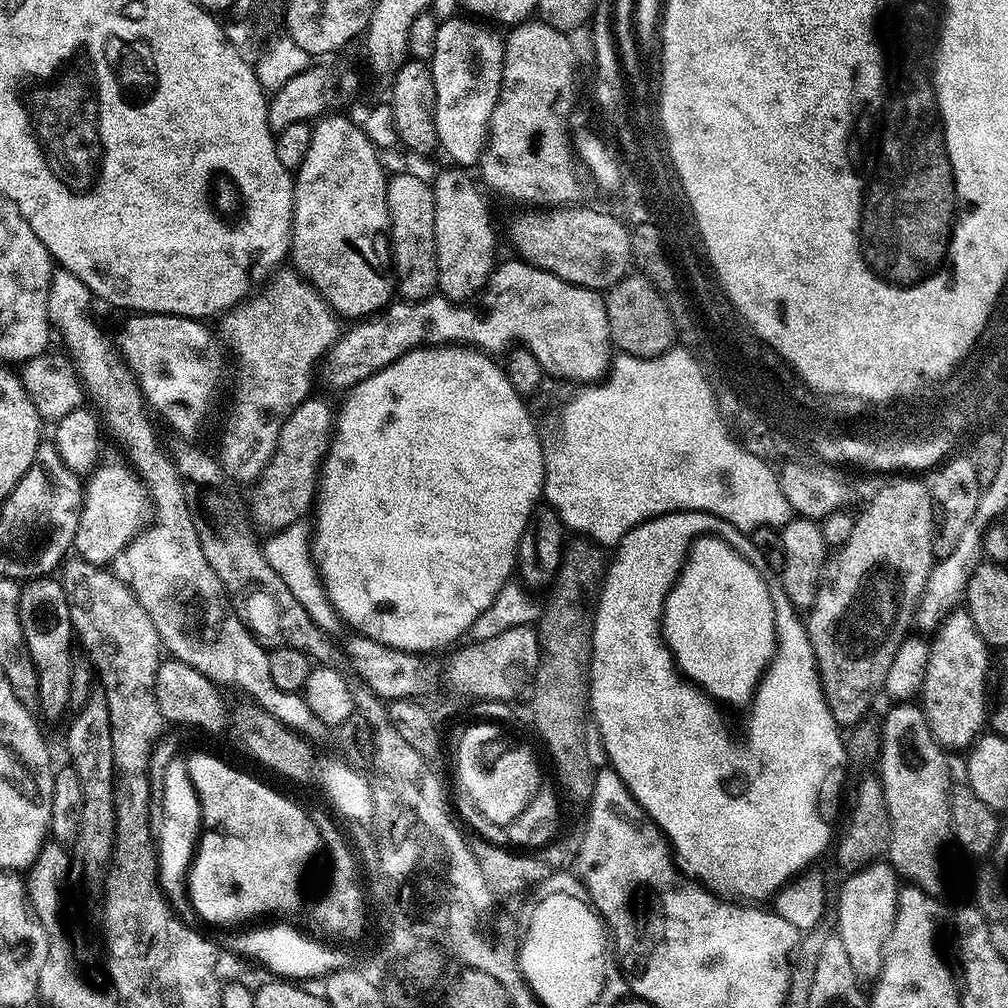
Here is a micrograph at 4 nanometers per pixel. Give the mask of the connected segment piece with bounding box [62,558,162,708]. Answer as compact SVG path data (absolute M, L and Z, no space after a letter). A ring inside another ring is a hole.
M81 558L65 559L62 564L62 583L65 596L70 598L71 607L74 609L74 632L82 643L88 647L92 655L90 664L97 672L100 671L100 680L105 696L112 696L112 704L120 708L124 700L132 700L132 696L144 696L144 688L148 684L156 684L156 677L152 674L152 664L159 666L162 659L162 643L160 634L156 630L154 622L148 616L147 610L137 606L136 593L125 581L110 572L103 572L103 567L91 564L88 560ZM132 636L132 644L120 644L120 640L128 640Z

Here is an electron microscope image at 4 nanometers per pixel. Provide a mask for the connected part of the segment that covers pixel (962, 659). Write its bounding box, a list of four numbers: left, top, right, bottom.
[922,610,990,750]

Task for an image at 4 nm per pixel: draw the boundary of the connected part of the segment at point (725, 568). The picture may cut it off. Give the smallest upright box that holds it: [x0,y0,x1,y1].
[662,534,776,704]

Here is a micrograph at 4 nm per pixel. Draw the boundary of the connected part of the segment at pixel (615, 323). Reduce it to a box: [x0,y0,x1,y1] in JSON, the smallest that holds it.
[604,275,677,359]

